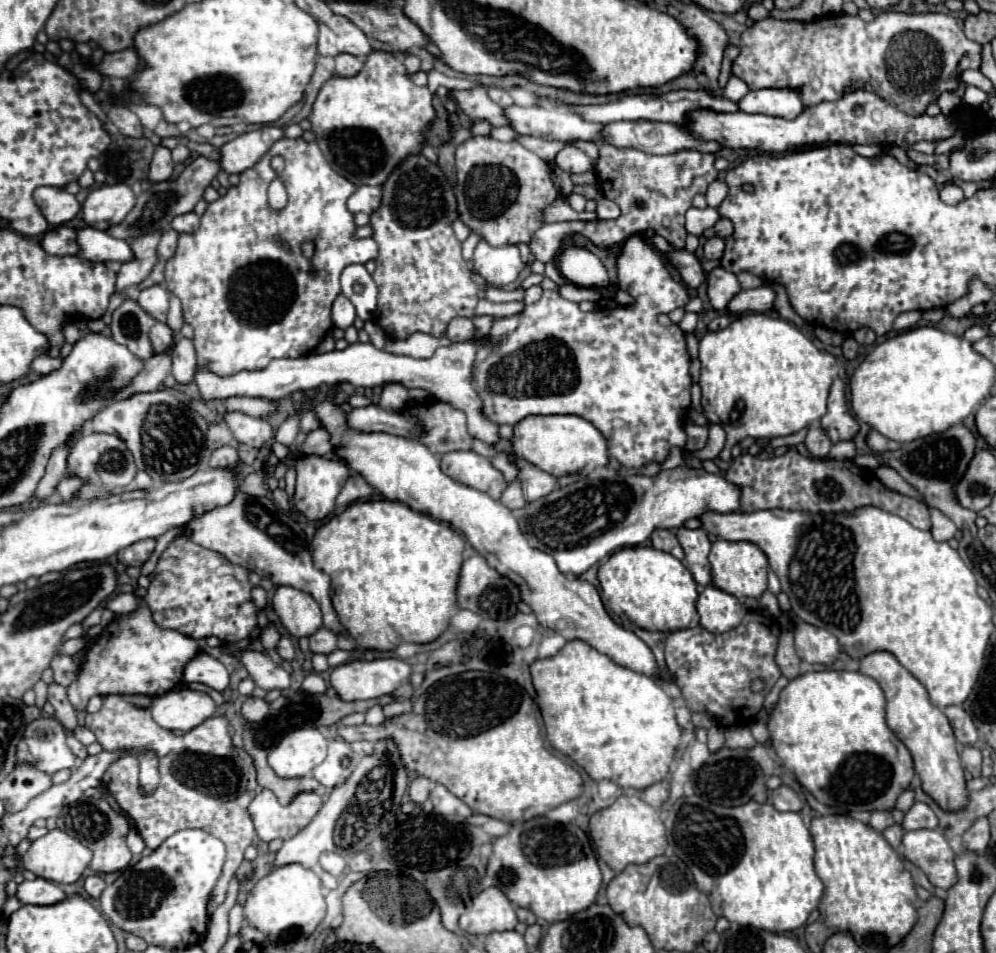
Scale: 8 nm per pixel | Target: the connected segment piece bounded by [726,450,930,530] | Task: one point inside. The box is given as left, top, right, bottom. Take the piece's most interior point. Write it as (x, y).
(790, 481)

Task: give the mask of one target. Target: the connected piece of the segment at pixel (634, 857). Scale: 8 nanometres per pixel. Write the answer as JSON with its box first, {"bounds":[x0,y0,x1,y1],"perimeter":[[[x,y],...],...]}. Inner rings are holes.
{"bounds":[590,796,666,872],"perimeter":[[[620,796],[612,806],[592,814],[590,838],[596,844],[600,860],[604,860],[614,872],[622,872],[628,864],[646,864],[652,858],[664,854],[666,848],[664,822],[658,810],[636,796]]]}

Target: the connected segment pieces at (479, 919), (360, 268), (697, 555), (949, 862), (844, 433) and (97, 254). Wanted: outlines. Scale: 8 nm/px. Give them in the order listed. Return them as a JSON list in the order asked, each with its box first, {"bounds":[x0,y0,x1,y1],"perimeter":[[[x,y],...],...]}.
[{"bounds":[460,886,518,934],"perimeter":[[[496,886],[482,890],[474,898],[472,906],[460,916],[460,928],[466,934],[492,934],[514,930],[516,924],[518,918],[512,902]]]},{"bounds":[340,264,378,320],"perimeter":[[[350,264],[342,270],[340,276],[342,294],[354,304],[358,318],[368,320],[376,308],[376,294],[378,286],[374,284],[372,276],[364,268],[364,264]]]},{"bounds":[676,528,712,586],"perimeter":[[[678,528],[676,536],[684,548],[686,566],[694,574],[694,580],[700,586],[710,586],[712,584],[712,572],[710,572],[708,554],[710,554],[712,543],[708,539],[708,534],[702,528],[698,528],[698,530]]]},{"bounds":[900,830,956,890],"perimeter":[[[910,830],[904,834],[900,852],[914,862],[928,880],[948,890],[956,884],[956,868],[954,868],[954,850],[950,848],[946,836],[936,830]]]},{"bounds":[820,378,860,442],"perimeter":[[[836,378],[830,396],[828,396],[828,412],[820,420],[820,428],[830,436],[830,440],[842,442],[842,440],[852,440],[860,432],[860,424],[852,418],[846,396],[844,396],[844,380]]]},{"bounds":[76,228,134,262],"perimeter":[[[78,228],[76,230],[80,258],[90,262],[128,262],[134,258],[128,242],[112,238],[108,232],[96,230],[96,228]]]}]

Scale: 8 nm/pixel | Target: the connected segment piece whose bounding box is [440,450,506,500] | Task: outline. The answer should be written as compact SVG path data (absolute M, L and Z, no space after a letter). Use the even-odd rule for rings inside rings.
M472 450L446 452L440 458L440 466L442 466L442 472L452 480L466 484L470 488L476 488L480 492L486 492L494 500L498 500L502 490L506 488L504 476L492 466L492 462Z

